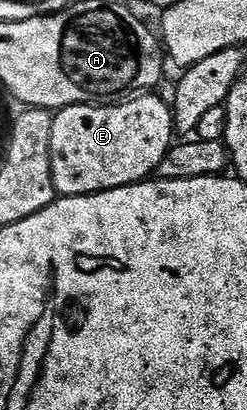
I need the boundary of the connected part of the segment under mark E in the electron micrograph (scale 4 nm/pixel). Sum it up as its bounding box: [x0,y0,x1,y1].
[52,95,176,197]

